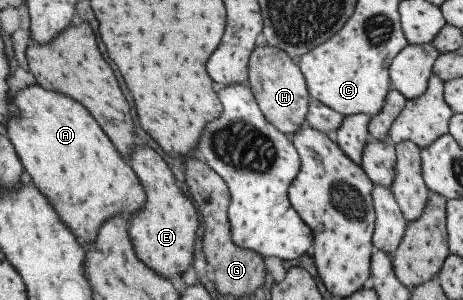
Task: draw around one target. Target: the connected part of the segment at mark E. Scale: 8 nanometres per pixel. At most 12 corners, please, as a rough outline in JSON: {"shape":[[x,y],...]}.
{"shape":[[152,148],[127,162],[147,195],[128,218],[134,251],[156,274],[194,259],[196,205]]}

